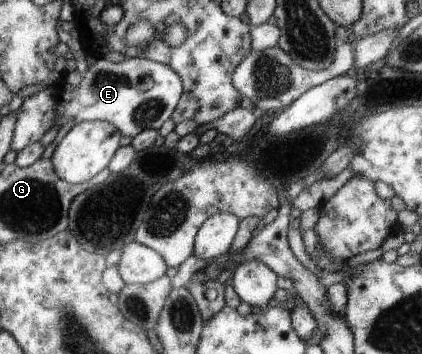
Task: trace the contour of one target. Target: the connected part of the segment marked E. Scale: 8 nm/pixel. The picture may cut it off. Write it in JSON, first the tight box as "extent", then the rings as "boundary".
{"extent":[53,56,182,138],"boundary":[[[98,56],[96,62],[87,68],[86,74],[81,76],[80,88],[61,92],[61,100],[59,100],[59,106],[55,110],[55,122],[53,124],[59,125],[61,128],[69,122],[75,126],[79,124],[80,120],[107,121],[109,124],[113,124],[122,136],[133,138],[145,129],[159,130],[175,112],[175,107],[182,94],[181,76],[171,66],[139,57],[126,57],[123,62],[113,63],[102,56]]]}

